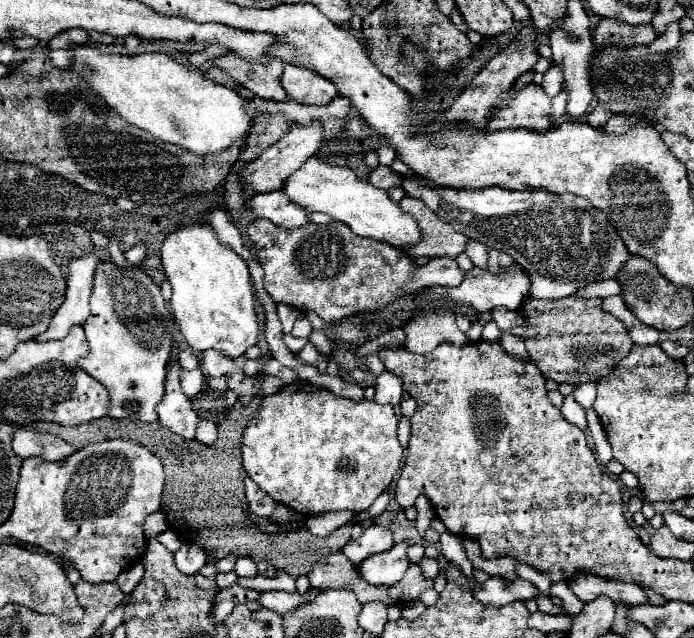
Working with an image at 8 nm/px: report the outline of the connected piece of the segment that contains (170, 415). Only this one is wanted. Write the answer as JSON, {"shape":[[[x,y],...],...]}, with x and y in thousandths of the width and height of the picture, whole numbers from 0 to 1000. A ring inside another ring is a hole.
{"shape":[[[251,560],[248,569],[242,572],[239,616],[231,625],[231,632],[225,635],[228,660],[236,669],[242,669],[245,676],[256,679],[259,685],[280,688],[285,650],[277,641],[274,622],[268,622],[265,613],[262,613],[262,607],[259,607],[259,585],[262,585],[262,572],[259,572],[256,560]]]}

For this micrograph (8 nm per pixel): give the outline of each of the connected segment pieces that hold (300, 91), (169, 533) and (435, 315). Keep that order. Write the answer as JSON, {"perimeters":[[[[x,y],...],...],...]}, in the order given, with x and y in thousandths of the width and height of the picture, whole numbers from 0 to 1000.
{"perimeters":[[[[409,102],[406,136],[427,161],[438,165],[470,165],[487,149],[481,130],[455,111],[429,102]]],[[[242,828],[226,840],[226,845],[233,851],[248,868],[254,867],[262,856],[264,850],[259,839],[254,839],[248,829]]],[[[631,484],[617,491],[599,491],[599,497],[582,513],[585,519],[585,547],[591,553],[620,553],[637,538],[654,544],[677,541],[677,531],[657,513],[651,487]]]]}

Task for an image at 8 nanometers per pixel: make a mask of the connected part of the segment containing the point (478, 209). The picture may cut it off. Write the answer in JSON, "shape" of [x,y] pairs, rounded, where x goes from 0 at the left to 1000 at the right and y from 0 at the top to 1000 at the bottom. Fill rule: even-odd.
{"shape":[[[579,274],[579,293],[585,306],[602,309],[614,315],[617,324],[628,337],[637,337],[643,350],[651,350],[657,362],[666,362],[669,368],[677,368],[680,375],[700,381],[706,390],[718,387],[738,400],[746,415],[752,415],[764,437],[764,462],[772,469],[810,469],[827,462],[833,453],[844,450],[847,444],[867,440],[876,434],[885,434],[890,418],[908,403],[902,384],[896,381],[888,359],[879,353],[879,346],[867,337],[867,331],[856,328],[844,312],[821,306],[821,303],[790,303],[781,296],[755,296],[755,299],[738,299],[723,293],[706,293],[695,299],[657,299],[657,296],[640,296],[640,293],[614,293],[602,284],[602,277]]]}

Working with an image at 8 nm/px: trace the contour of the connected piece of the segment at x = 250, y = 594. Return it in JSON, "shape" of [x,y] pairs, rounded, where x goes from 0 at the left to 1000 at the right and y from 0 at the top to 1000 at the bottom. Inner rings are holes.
{"shape":[[[334,917],[331,922],[318,925],[314,931],[311,939],[331,939],[337,945],[357,945],[357,942],[366,942],[372,936],[372,926],[349,923],[343,917]]]}

